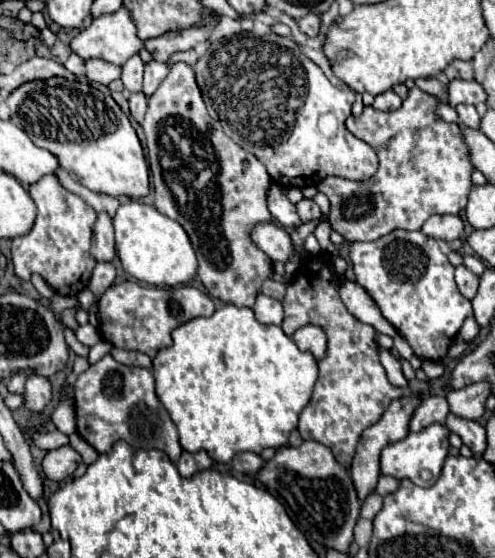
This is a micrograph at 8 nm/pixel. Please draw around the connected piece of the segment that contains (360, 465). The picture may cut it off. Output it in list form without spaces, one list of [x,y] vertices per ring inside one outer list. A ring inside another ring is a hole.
[[[413,395],[413,397],[403,397],[403,399],[395,399],[389,409],[383,413],[383,417],[371,425],[369,429],[363,431],[361,439],[359,439],[359,447],[357,447],[357,453],[355,453],[355,459],[353,459],[353,465],[351,465],[351,479],[353,479],[353,485],[357,489],[357,497],[359,501],[365,501],[371,493],[375,493],[375,487],[377,487],[377,477],[381,477],[381,469],[379,469],[379,457],[381,457],[381,449],[385,449],[385,445],[391,445],[393,441],[401,441],[407,437],[409,433],[409,419],[415,411],[415,407],[419,405],[419,395]]]

